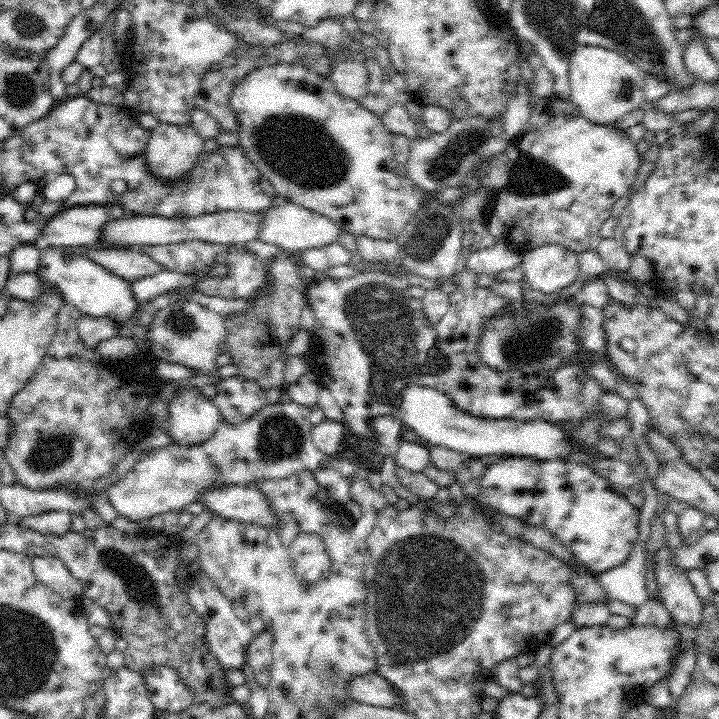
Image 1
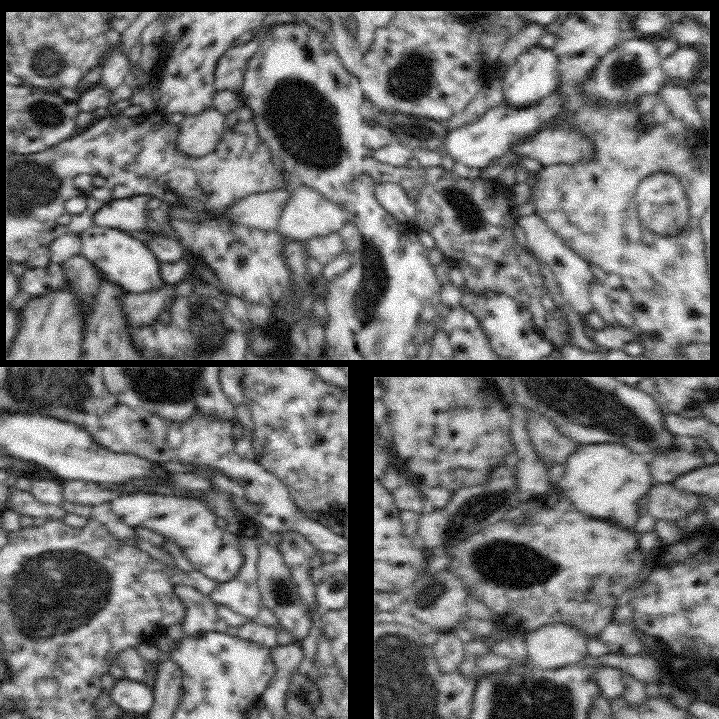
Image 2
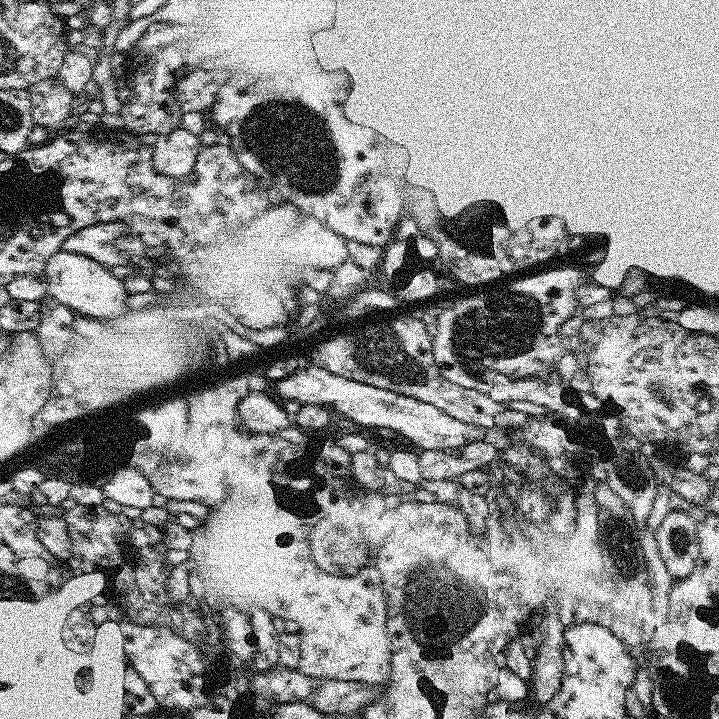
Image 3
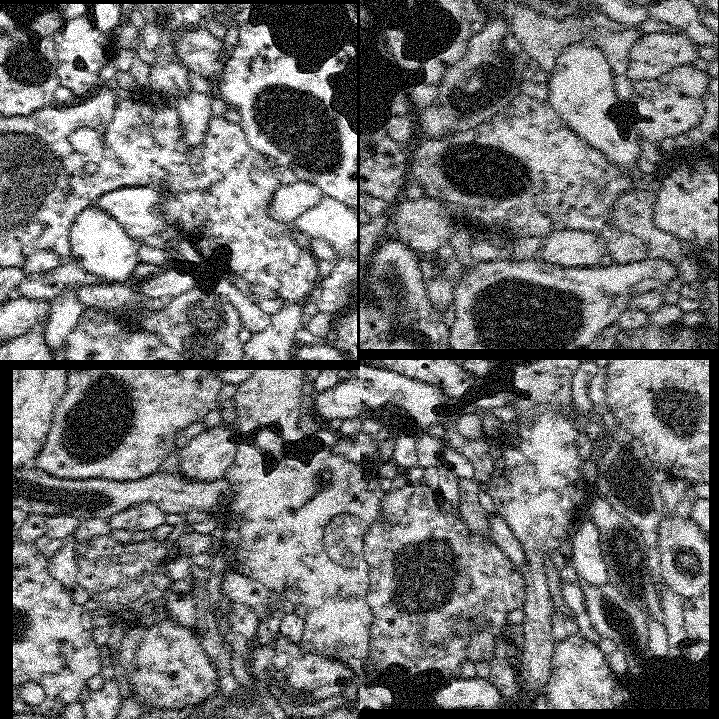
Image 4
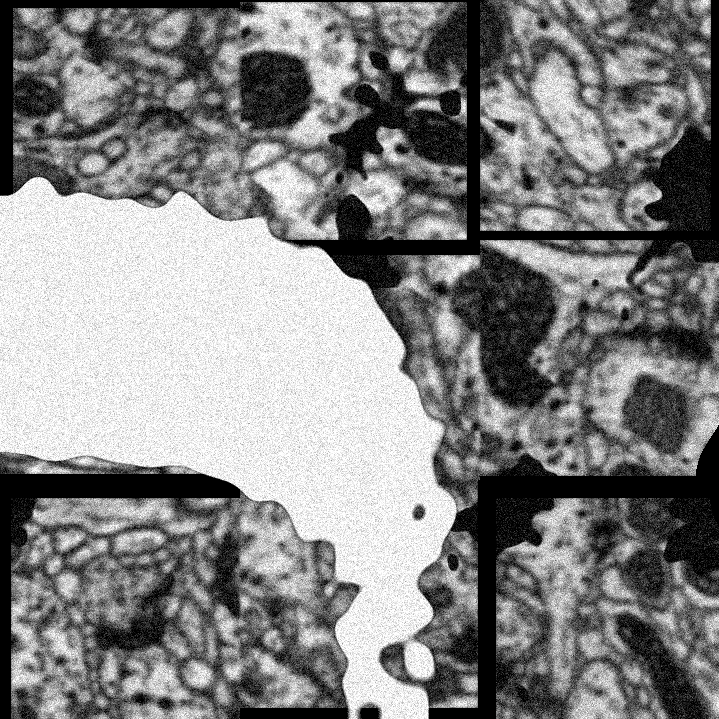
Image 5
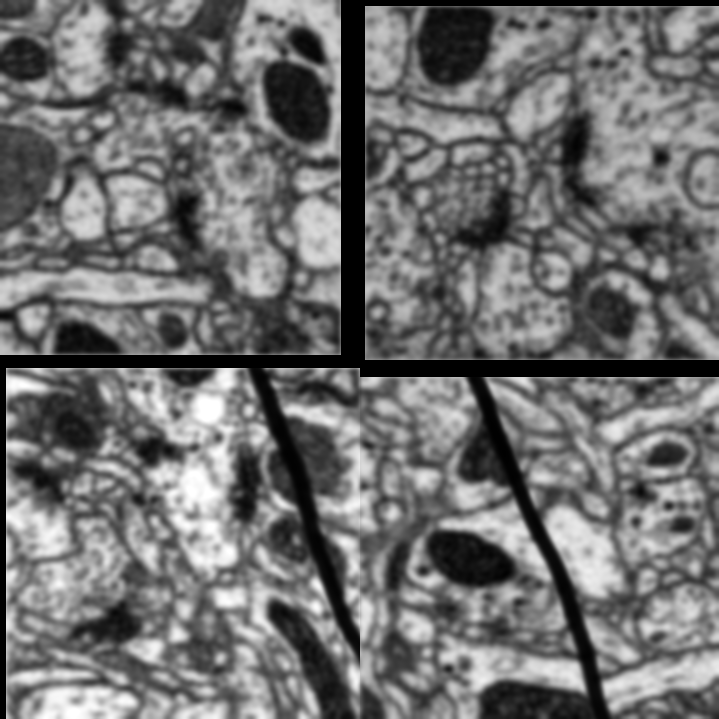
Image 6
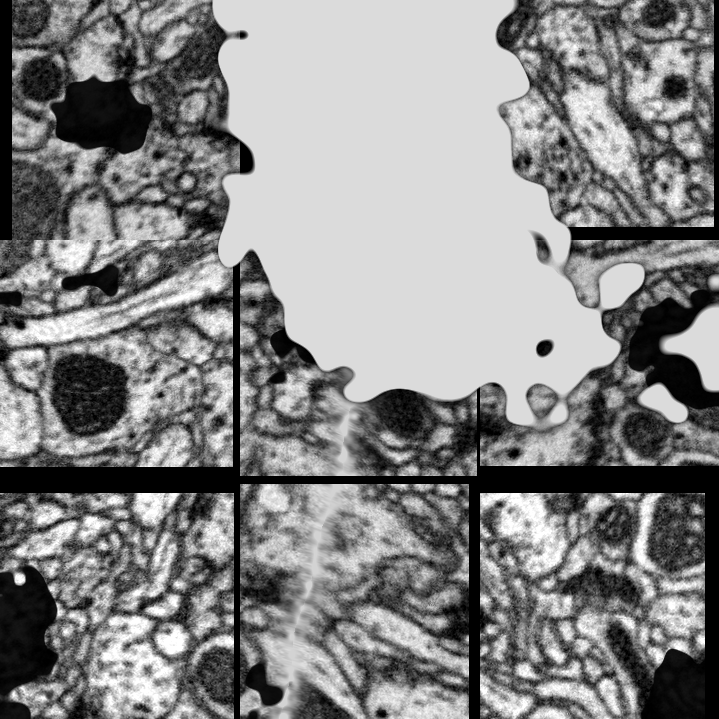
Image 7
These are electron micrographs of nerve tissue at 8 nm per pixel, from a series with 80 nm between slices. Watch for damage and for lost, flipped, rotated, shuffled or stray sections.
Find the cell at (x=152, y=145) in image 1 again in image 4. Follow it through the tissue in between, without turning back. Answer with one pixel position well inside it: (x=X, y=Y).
(x=195, y=110)

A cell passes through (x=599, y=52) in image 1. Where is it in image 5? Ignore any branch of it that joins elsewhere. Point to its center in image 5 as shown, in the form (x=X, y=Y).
(x=580, y=129)

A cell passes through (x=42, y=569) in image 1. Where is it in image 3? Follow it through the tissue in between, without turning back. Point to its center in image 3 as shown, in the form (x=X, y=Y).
(x=54, y=534)

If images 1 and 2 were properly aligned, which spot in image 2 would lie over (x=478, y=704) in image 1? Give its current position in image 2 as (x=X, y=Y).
(x=103, y=684)

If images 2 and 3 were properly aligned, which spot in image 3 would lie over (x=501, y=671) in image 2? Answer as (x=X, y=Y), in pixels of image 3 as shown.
(x=468, y=315)

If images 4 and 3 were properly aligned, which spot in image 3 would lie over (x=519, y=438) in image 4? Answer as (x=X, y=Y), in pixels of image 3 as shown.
(x=516, y=424)

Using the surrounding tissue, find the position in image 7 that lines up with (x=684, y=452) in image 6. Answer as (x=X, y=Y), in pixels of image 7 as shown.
(x=677, y=15)

